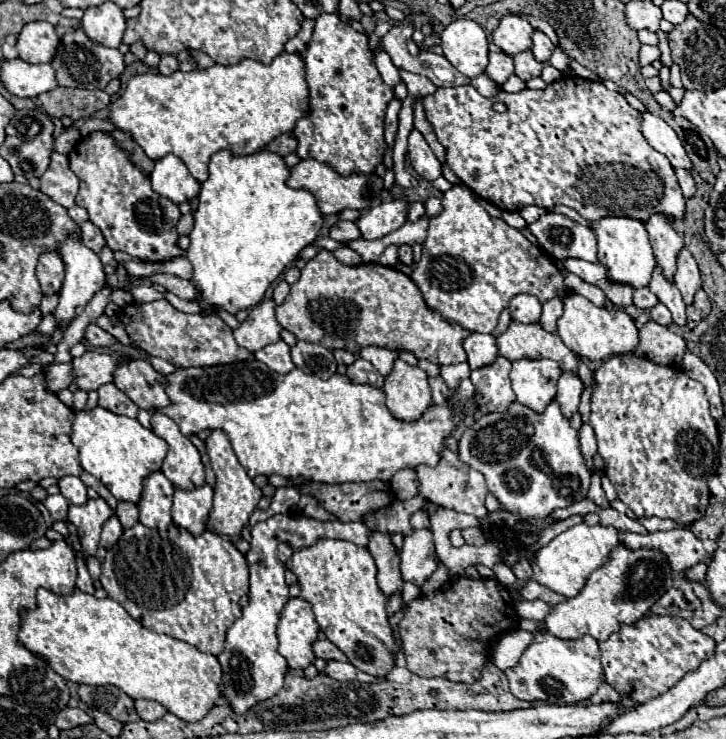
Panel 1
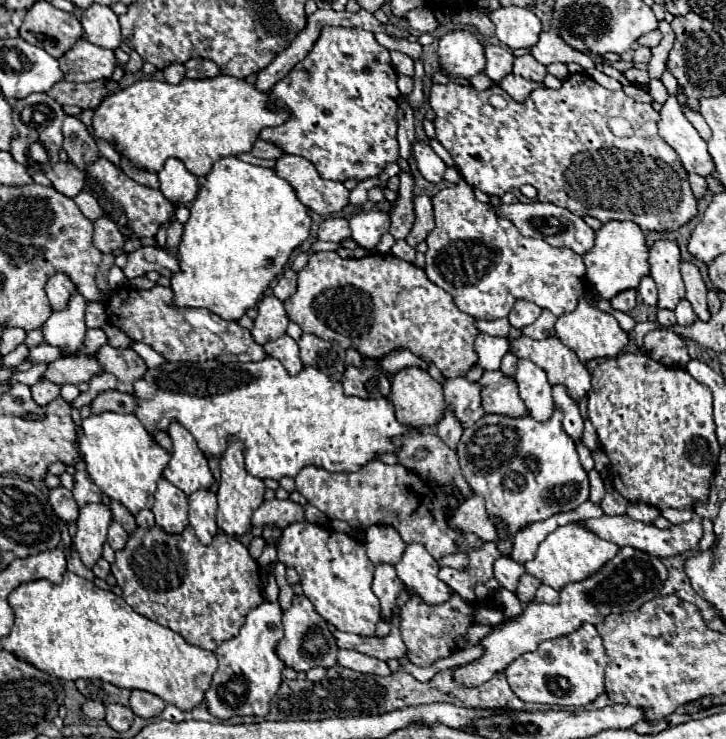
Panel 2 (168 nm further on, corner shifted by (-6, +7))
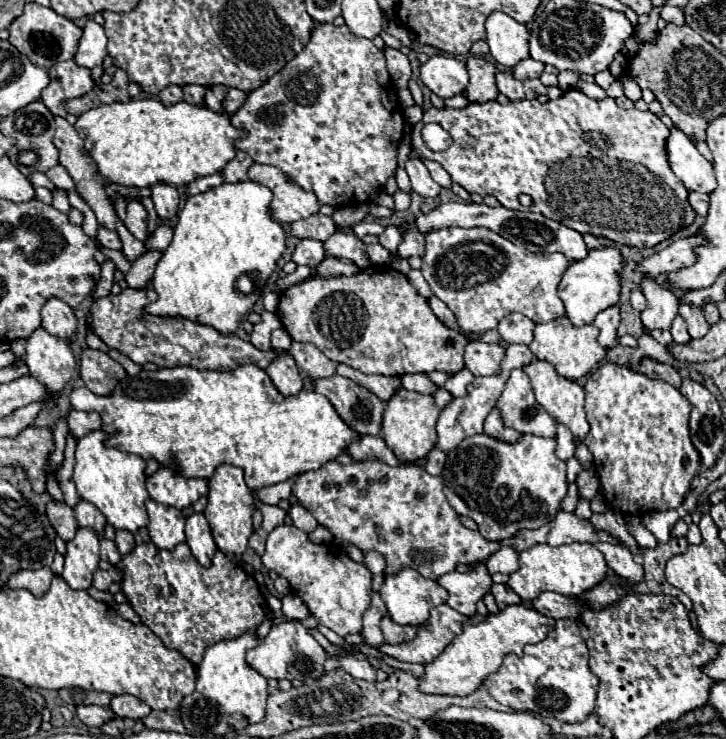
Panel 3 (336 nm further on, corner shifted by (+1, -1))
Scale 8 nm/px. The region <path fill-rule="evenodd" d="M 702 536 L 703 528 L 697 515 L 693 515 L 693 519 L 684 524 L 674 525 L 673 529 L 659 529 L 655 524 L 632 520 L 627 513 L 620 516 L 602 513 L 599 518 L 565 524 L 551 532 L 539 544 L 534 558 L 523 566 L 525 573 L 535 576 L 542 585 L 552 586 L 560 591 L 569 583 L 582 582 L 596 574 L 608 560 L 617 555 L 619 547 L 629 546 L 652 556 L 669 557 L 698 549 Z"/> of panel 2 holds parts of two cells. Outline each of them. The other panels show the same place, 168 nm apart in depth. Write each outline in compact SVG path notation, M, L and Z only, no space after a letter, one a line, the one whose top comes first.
M602 513L599 518L588 518L577 522L579 525L583 525L583 528L594 532L596 536L599 536L602 540L607 540L617 544L619 547L629 546L641 550L642 552L648 552L652 556L657 557L669 557L681 555L683 552L698 549L699 542L702 540L703 528L700 522L700 518L697 515L693 515L693 519L684 524L676 524L673 529L659 529L656 525L643 524L638 520L632 520L627 513L620 516L609 516Z
M576 523L565 524L546 536L539 544L535 556L523 564L526 574L535 576L542 585L552 586L560 591L569 583L582 582L596 574L608 560L617 555L619 546L611 541L602 540L594 532Z

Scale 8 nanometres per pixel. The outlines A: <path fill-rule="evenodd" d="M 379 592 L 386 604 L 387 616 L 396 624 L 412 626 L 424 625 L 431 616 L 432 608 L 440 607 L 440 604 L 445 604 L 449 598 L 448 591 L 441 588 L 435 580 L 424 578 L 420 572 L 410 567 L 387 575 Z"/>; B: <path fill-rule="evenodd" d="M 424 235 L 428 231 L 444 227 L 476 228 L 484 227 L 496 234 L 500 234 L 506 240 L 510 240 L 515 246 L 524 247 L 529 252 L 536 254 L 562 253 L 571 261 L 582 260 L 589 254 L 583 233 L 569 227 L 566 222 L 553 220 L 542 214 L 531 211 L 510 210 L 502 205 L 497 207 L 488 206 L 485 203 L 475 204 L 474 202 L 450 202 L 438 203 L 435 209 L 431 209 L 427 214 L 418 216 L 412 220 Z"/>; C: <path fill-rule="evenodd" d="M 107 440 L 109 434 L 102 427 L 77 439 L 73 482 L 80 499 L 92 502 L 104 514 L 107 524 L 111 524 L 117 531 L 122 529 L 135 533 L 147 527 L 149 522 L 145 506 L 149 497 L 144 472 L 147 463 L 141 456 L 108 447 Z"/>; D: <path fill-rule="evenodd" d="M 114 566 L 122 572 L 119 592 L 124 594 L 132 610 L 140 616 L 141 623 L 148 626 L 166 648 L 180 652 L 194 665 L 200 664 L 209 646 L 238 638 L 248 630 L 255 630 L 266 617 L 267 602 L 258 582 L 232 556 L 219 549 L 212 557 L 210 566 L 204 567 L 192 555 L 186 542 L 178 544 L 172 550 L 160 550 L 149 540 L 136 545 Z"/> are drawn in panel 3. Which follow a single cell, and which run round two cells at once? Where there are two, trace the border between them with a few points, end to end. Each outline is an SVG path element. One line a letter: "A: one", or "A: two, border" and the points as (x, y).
A: one
B: one
C: one
D: one

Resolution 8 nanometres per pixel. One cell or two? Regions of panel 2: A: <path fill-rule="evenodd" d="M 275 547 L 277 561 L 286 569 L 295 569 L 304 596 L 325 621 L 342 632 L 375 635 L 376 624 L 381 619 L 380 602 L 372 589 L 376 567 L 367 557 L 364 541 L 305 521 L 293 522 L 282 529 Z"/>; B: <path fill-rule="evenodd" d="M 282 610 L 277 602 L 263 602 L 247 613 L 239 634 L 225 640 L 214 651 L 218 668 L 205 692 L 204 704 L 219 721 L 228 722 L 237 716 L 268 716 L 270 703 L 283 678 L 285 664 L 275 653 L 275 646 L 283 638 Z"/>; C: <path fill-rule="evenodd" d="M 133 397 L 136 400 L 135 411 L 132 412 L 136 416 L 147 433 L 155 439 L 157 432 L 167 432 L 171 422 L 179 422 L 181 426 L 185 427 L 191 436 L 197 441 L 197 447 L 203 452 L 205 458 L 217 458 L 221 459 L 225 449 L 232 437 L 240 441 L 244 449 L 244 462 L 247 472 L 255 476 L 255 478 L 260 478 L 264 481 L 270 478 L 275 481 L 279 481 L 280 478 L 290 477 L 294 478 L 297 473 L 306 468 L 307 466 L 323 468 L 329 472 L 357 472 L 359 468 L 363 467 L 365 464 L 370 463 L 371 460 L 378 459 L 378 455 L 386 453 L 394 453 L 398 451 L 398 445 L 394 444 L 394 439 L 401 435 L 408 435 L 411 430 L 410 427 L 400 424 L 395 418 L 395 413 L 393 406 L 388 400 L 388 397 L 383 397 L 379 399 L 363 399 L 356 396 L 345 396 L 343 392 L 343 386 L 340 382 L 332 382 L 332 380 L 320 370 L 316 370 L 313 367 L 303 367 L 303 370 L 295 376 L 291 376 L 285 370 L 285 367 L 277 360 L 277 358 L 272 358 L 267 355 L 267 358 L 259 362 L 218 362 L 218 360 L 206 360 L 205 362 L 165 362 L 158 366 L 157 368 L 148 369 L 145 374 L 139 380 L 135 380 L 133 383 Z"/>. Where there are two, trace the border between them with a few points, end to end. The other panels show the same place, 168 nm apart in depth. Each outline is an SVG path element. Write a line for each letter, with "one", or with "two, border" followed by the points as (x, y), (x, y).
A: one
B: one
C: one

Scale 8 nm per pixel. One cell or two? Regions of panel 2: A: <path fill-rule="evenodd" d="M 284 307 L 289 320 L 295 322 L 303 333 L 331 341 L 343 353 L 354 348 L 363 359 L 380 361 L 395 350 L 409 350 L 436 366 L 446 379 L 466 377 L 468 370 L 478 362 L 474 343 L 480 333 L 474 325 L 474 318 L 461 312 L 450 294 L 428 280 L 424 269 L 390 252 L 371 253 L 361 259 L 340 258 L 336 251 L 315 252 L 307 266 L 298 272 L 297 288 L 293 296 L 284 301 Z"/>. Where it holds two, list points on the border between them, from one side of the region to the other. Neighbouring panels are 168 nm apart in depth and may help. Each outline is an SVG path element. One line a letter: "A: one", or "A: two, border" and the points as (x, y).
A: one

